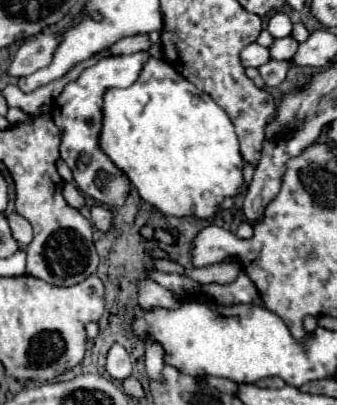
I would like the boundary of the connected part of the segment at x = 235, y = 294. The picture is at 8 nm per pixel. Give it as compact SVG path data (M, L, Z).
M242 271L238 275L238 279L234 283L228 285L204 285L202 291L206 293L206 297L214 303L252 303L258 297L258 289L254 287L254 283L248 279L248 275Z

